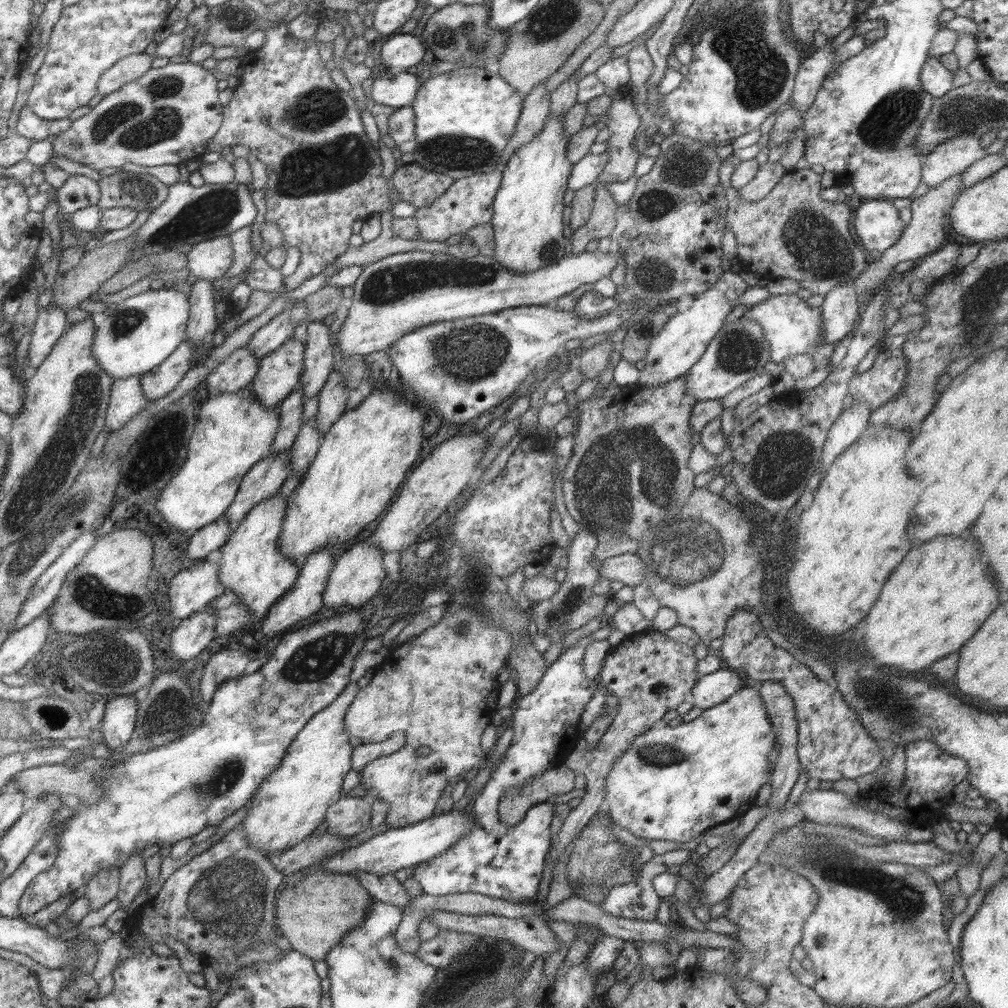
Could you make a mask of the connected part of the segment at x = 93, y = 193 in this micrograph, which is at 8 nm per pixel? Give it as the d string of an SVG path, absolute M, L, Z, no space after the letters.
M68 176L64 184L55 188L59 213L65 215L89 207L96 206L100 198L98 182L85 176Z

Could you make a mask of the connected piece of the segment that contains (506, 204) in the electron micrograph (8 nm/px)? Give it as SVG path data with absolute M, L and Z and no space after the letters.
M547 114L542 132L507 160L492 203L493 258L508 272L533 273L551 267L567 254L562 233L563 194L572 165L565 159L569 137L563 134L565 114Z

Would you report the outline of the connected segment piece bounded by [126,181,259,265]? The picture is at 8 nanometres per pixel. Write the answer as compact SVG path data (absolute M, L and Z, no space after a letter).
M177 181L168 186L166 200L150 212L149 217L133 233L131 253L126 265L145 256L159 254L169 248L180 249L183 244L197 244L202 240L211 240L217 236L228 236L241 226L250 226L258 210L251 201L253 190L249 185L235 183L204 184L199 188L191 187L187 182Z

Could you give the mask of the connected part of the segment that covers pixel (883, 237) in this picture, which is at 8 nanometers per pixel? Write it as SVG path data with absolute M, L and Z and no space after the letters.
M888 199L861 200L854 208L853 228L866 251L883 252L897 242L905 225Z

